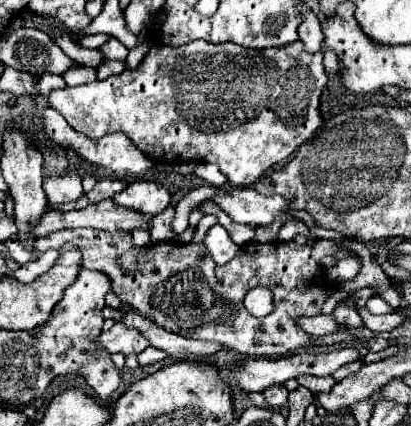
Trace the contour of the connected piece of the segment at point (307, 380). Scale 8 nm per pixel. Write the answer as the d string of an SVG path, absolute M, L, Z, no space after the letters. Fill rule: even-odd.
M297 376L295 378L301 386L305 386L307 390L311 390L313 394L317 392L329 392L333 388L333 384L337 382L333 376L327 376L327 378L317 378L317 376Z

